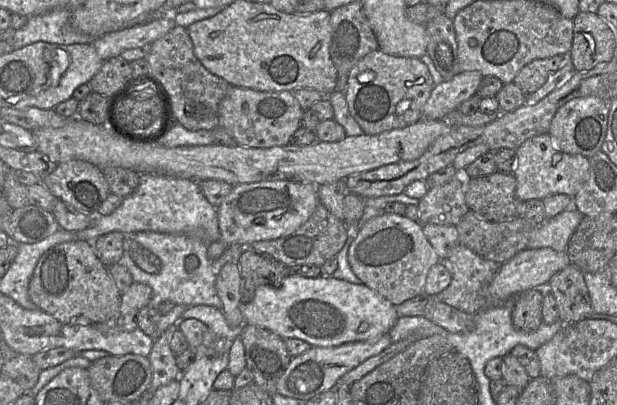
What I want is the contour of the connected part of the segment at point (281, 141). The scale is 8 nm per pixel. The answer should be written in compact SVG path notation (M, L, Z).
M233 86L219 104L219 126L230 133L240 146L284 146L289 144L290 137L301 126L303 111L291 91L259 91Z

